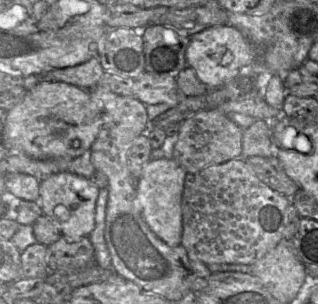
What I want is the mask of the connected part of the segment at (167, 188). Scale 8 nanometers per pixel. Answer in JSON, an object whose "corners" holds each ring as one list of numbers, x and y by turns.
{"corners":[[173,158,151,159,138,180,134,207,152,230,169,246,178,246,182,240,182,195,187,172]]}

